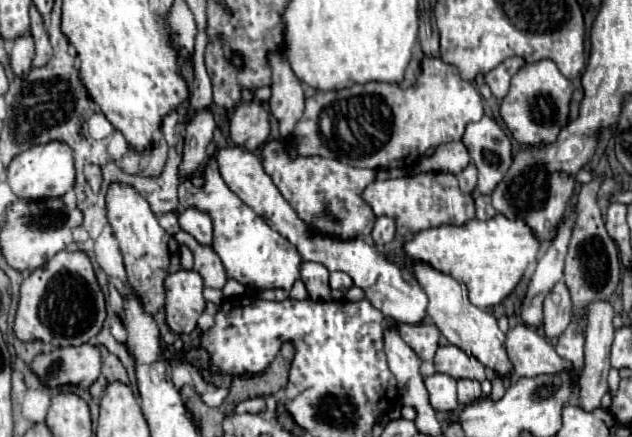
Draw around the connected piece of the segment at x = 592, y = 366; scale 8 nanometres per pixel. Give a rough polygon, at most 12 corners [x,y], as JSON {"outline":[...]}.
{"outline":[[590,304],[578,406],[594,410],[608,392],[614,310]]}

